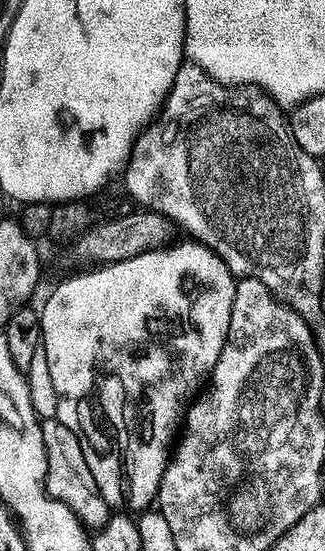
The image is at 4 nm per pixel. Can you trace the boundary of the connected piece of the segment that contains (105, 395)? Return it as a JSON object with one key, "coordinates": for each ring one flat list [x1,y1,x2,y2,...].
{"coordinates":[[181,240,164,248,155,248,152,252,125,258,121,262,96,267,92,276,71,276,68,280,61,281,52,290,51,297,41,304,39,314,43,331,41,354,49,362,49,374,53,377,53,386,59,395,57,418,65,426,69,426,73,434,77,434,81,450,85,450,85,462,89,462,89,470,97,481,97,490,101,490,101,498,105,498,105,502,113,510,126,510,131,514,142,513,156,503,159,483,176,443,177,433,184,423,185,413,196,393,210,381,211,372,217,366,217,358,221,358,221,350,229,334,229,314,233,314,236,277,232,276,225,262,221,262,221,258,213,250,209,250,198,240]]}

